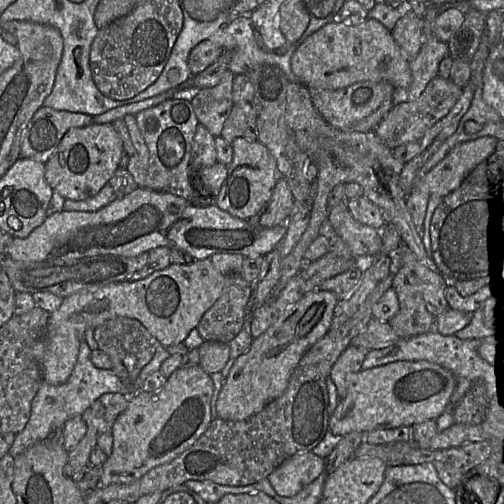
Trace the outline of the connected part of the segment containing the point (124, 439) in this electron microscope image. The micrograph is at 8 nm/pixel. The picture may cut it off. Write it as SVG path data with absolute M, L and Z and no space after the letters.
M200 365L181 366L157 391L131 394L127 408L112 427L113 450L102 465L101 487L127 484L156 466L171 462L208 429L212 422L214 384Z

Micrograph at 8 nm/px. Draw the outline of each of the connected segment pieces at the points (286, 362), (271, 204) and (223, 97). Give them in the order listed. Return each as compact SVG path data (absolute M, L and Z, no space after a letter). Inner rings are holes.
M316 288L287 307L273 325L255 338L250 348L235 360L223 383L216 404L218 418L246 420L280 397L302 356L330 331L338 301L334 293Z
M279 177L268 203L255 217L247 221L249 223L257 223L266 228L286 224L291 214L294 201L292 191L287 182L284 178Z
M226 70L218 84L202 88L191 100L199 124L205 126L215 138L221 135L224 123L234 105L234 77L230 70Z

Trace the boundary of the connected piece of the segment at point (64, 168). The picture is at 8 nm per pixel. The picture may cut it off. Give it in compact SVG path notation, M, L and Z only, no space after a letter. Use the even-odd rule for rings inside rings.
M95 123L70 129L45 163L45 179L65 199L85 200L109 183L123 154L123 142L112 123Z

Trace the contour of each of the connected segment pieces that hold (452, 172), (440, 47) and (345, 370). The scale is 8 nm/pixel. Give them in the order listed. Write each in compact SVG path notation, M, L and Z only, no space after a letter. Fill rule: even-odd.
M491 136L455 145L429 172L418 176L415 187L444 197L457 189L465 177L495 151L498 140Z
M435 36L424 39L418 55L410 60L412 82L407 88L395 88L392 103L416 100L429 82L438 75L440 62L448 55L448 45Z
M349 345L333 365L330 377L337 386L338 397L343 399L347 393L347 376L362 369L362 363L369 349Z

